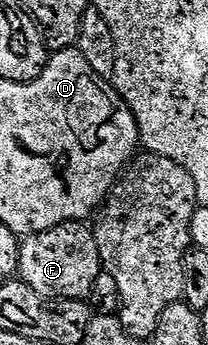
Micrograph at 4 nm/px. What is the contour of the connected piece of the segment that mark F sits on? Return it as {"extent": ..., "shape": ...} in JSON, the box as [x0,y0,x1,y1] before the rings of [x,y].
{"extent":[17,221,103,301],"shape":[[[68,221],[51,231],[33,233],[21,241],[17,273],[31,291],[55,301],[85,301],[95,279],[103,272],[93,229],[80,221]]]}

